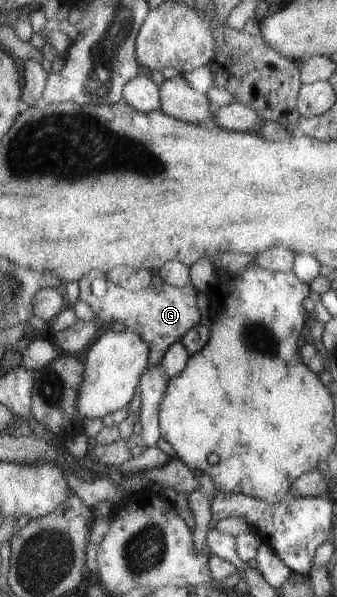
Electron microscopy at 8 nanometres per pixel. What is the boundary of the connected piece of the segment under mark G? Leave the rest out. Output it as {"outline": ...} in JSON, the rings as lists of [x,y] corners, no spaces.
{"outline":[[[90,271],[90,276],[82,275],[79,285],[79,298],[90,305],[98,319],[111,324],[121,322],[126,329],[141,334],[150,344],[150,367],[160,365],[168,349],[180,341],[191,328],[206,322],[196,304],[199,290],[192,283],[183,287],[163,283],[155,288],[152,286],[146,290],[131,292],[114,284],[107,278],[107,274],[102,272],[92,274]]]}

